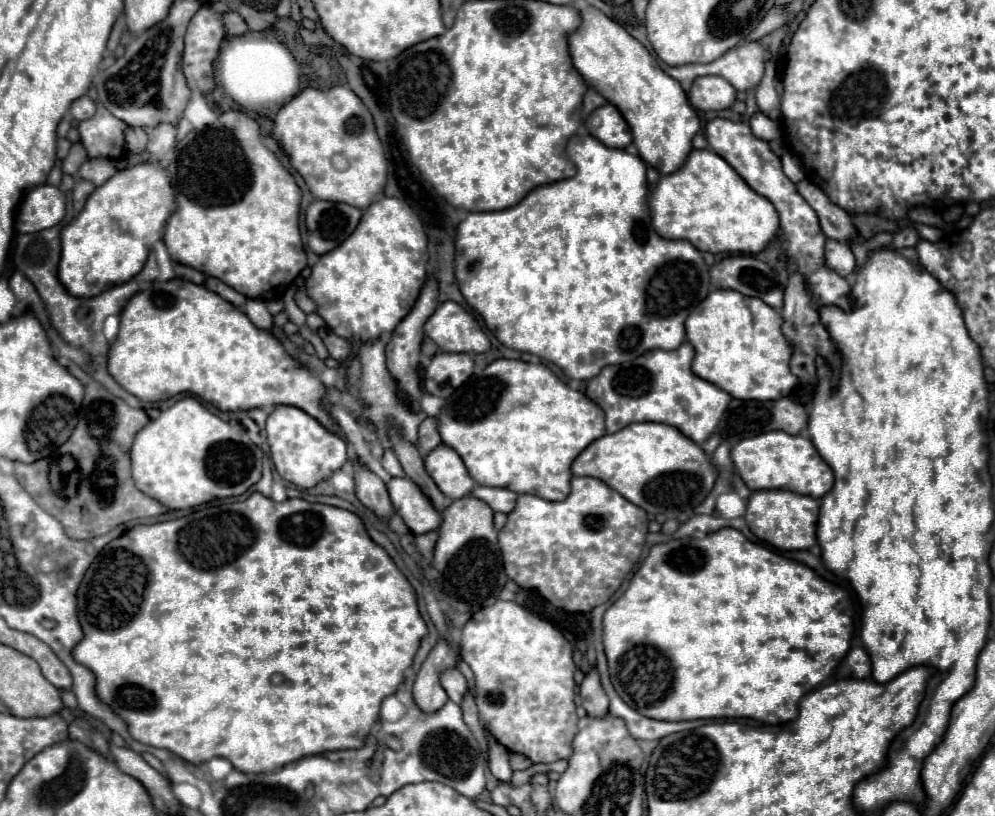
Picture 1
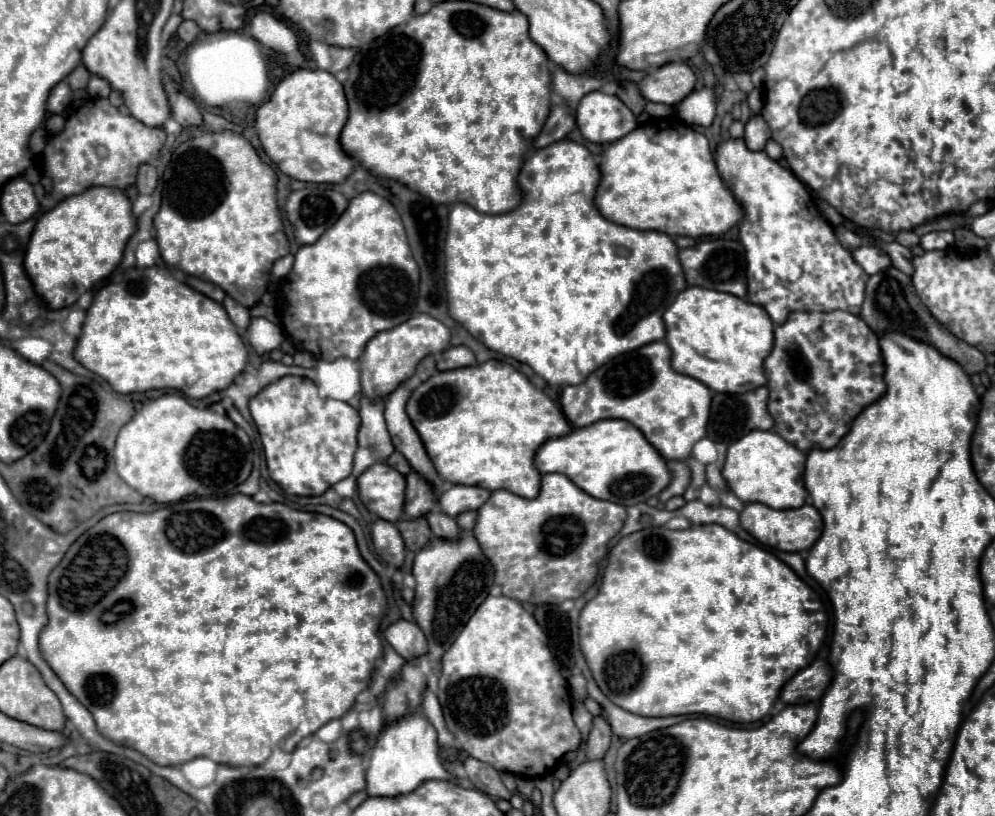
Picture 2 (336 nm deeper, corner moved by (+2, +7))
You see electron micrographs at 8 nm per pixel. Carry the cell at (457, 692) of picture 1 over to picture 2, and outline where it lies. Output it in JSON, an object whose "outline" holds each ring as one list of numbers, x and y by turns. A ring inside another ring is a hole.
{"outline":[[398,619,396,623,388,625,384,637,404,659,410,659,410,655,418,655,418,651,426,651,426,637,422,635,422,631,418,631,418,625,414,621]]}

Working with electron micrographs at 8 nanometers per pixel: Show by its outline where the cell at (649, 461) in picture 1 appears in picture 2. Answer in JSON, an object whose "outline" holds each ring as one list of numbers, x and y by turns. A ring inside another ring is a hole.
{"outline":[[604,419,544,441,534,455,534,465,542,475,562,473,584,493,624,507,656,497,670,483,666,461,636,427,622,419]]}

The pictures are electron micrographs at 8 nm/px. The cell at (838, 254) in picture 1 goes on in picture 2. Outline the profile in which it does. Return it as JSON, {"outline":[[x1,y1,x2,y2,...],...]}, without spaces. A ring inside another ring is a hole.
{"outline":[[862,245,862,247,856,249,852,255,854,255,856,263,858,263,868,275,874,275,874,273,878,273,878,271,884,271,884,269,888,269,888,267,892,265,888,253,882,251,880,247,876,247,876,245]]}

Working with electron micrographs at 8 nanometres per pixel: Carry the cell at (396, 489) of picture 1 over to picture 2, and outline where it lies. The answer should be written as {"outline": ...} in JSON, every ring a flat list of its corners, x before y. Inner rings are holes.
{"outline":[[374,463,356,477,358,497,364,507,384,521,398,521,406,479,386,463]]}

